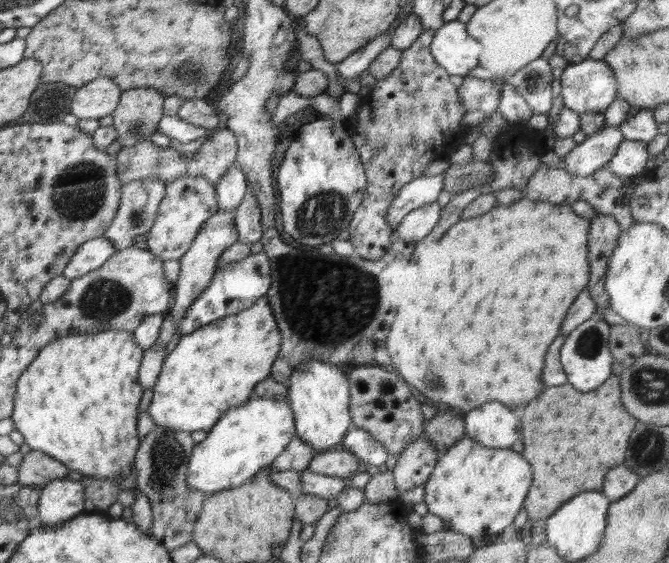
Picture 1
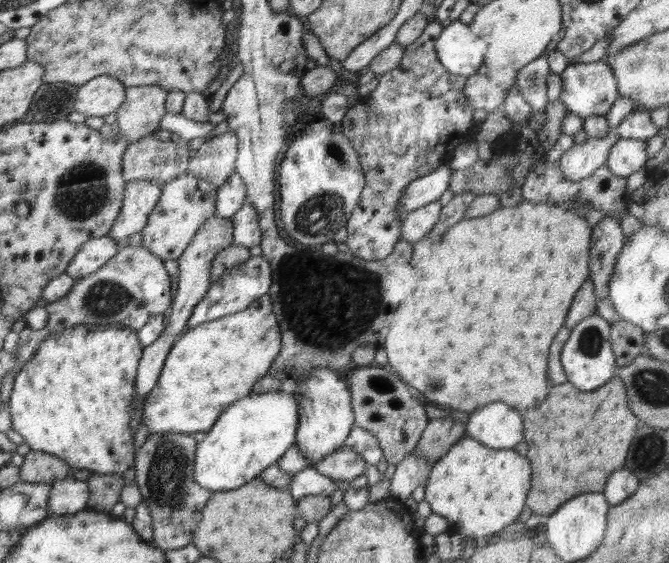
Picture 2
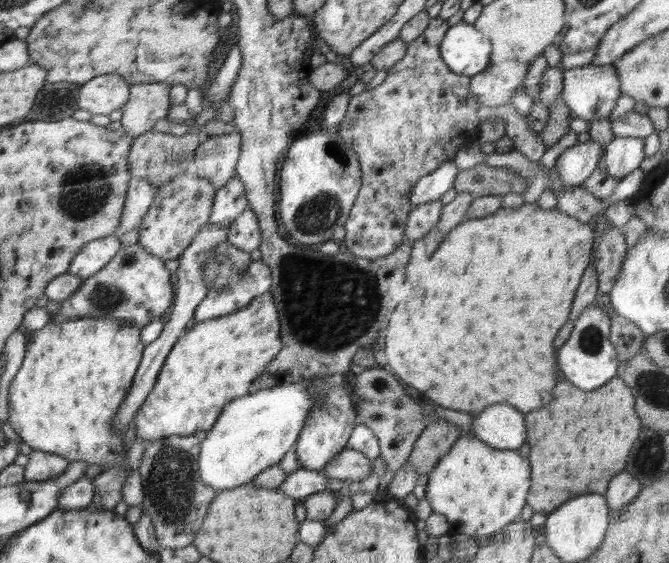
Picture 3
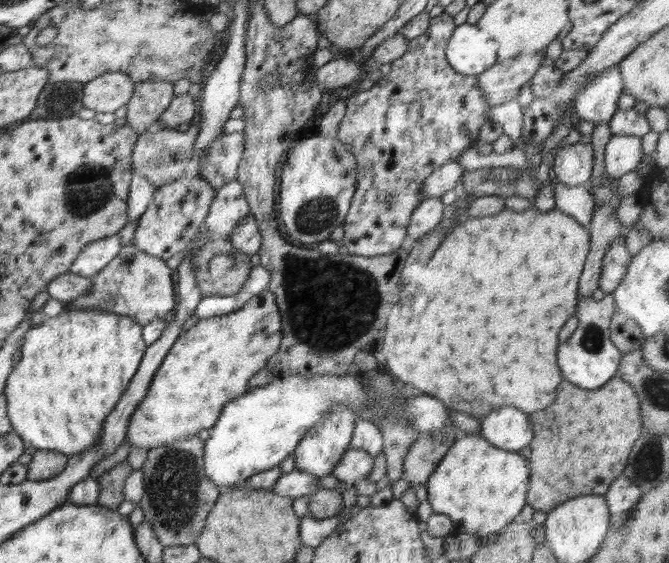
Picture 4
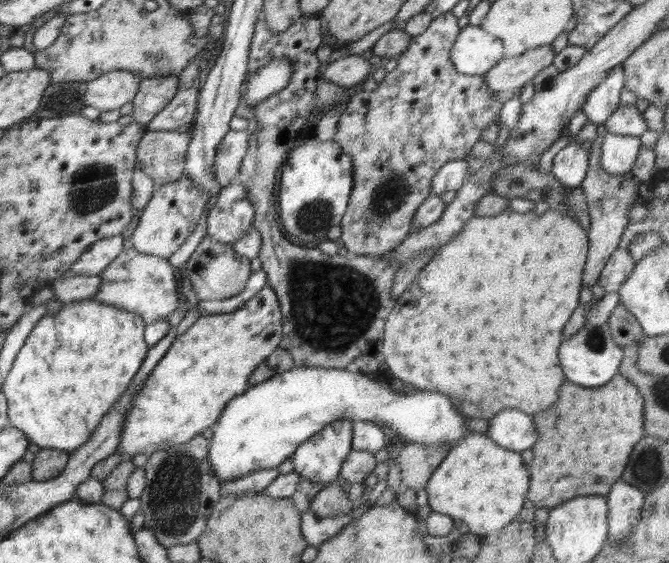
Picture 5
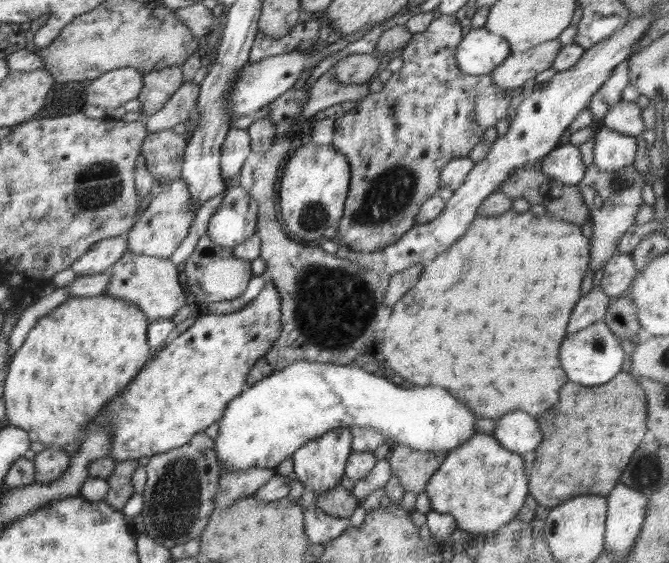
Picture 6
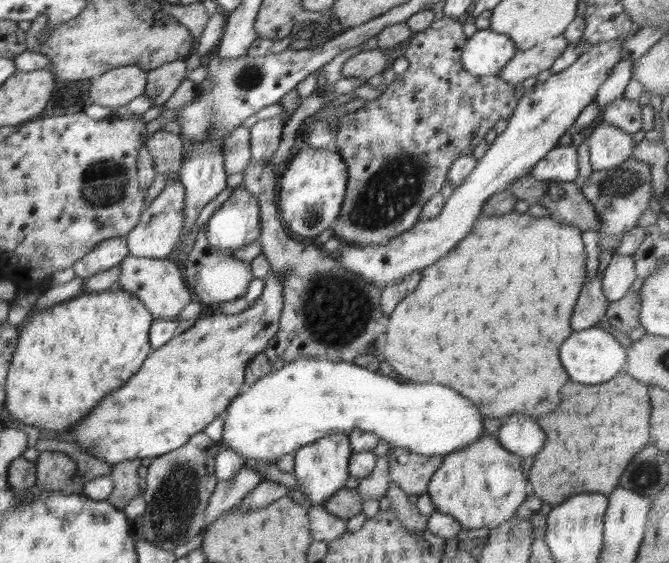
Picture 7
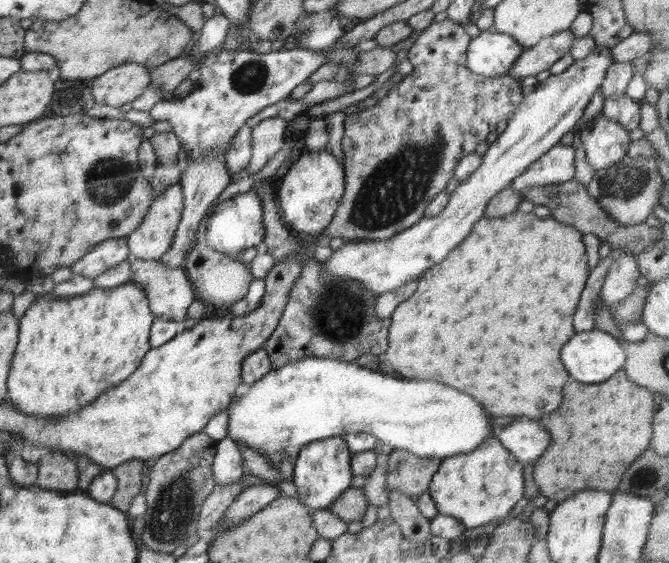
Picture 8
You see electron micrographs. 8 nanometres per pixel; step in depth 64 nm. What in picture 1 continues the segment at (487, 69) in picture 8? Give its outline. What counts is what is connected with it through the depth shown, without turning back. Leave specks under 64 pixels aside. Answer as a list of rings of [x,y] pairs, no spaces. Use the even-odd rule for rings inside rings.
[[[458,19],[445,22],[434,35],[430,45],[431,57],[444,69],[448,74],[467,76],[479,63],[479,54],[481,46],[476,39],[469,36],[466,25]]]

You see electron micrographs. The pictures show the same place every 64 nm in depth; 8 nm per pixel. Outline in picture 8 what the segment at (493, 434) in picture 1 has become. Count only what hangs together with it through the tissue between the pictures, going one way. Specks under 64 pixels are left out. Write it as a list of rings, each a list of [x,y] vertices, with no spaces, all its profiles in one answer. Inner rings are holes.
[[[517,417],[497,438],[523,465],[534,464],[548,448],[550,434],[531,418]]]

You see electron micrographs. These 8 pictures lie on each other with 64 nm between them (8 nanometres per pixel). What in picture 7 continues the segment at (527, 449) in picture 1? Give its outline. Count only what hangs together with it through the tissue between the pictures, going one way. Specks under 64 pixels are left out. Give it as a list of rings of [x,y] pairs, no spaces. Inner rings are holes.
[[[623,370],[601,385],[578,386],[576,382],[568,382],[562,388],[562,402],[550,414],[538,418],[538,424],[546,432],[546,444],[534,458],[534,466],[531,467],[528,478],[529,490],[534,491],[543,503],[551,504],[552,507],[562,504],[568,497],[576,494],[596,492],[609,495],[618,487],[618,480],[626,464],[634,458],[636,452],[640,452],[648,444],[650,417],[648,385],[632,378]]]

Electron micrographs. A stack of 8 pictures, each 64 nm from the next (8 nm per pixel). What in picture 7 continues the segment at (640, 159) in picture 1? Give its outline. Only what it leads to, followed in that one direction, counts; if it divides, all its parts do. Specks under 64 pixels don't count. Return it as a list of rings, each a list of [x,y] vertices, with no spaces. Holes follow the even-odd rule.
[[[597,121],[586,131],[584,142],[589,146],[591,167],[602,171],[629,160],[635,142],[633,135],[603,121]]]

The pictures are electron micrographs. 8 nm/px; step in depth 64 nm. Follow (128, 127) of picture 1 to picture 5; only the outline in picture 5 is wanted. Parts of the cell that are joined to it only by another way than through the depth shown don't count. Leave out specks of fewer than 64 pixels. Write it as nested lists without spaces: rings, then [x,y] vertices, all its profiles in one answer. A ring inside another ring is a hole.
[[[178,74],[141,79],[138,92],[131,100],[132,120],[146,128],[154,116],[174,98],[179,90],[178,85]]]

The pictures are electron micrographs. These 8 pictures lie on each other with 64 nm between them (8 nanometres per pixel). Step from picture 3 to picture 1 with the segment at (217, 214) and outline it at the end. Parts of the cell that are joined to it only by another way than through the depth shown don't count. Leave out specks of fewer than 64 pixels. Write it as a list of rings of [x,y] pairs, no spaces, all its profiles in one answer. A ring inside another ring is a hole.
[[[232,163],[220,181],[215,182],[218,210],[220,212],[235,212],[244,199],[247,187],[247,176],[240,165]]]

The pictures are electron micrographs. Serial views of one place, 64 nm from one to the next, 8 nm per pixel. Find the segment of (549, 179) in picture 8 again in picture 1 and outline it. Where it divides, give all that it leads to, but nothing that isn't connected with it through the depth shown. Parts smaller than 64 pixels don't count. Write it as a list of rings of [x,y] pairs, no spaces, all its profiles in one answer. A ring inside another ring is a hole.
[[[604,127],[577,144],[566,156],[563,172],[567,176],[588,177],[608,164],[623,141],[619,127]]]

